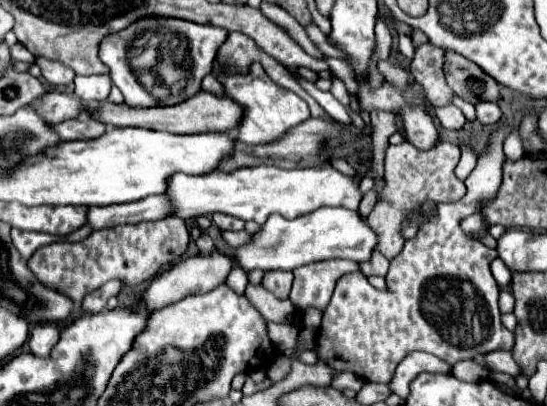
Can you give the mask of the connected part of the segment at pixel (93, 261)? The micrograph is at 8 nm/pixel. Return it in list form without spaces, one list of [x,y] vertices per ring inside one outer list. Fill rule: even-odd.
[[[170,217],[162,221],[142,221],[136,225],[118,225],[110,229],[98,229],[80,243],[50,243],[30,257],[30,271],[48,287],[68,295],[76,307],[82,299],[100,289],[106,281],[118,279],[128,287],[136,287],[152,279],[162,265],[172,263],[188,249],[188,229],[184,219]]]

